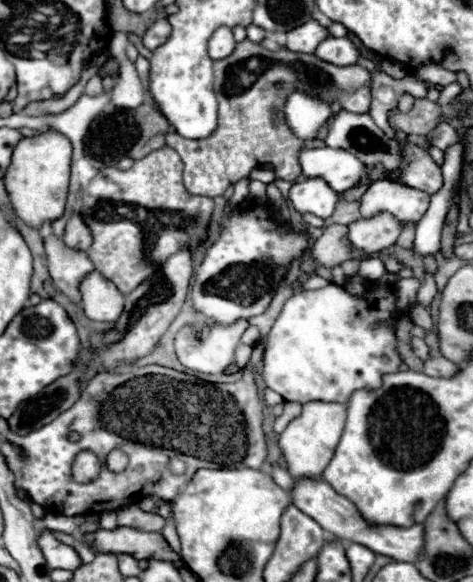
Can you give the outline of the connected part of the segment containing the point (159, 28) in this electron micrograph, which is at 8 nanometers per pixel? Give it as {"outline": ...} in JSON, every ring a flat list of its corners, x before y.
{"outline":[[160,19,148,27,146,35,142,37,142,43,146,49,154,51,156,47,160,47,168,39,168,35,170,35,170,23,166,19]]}

